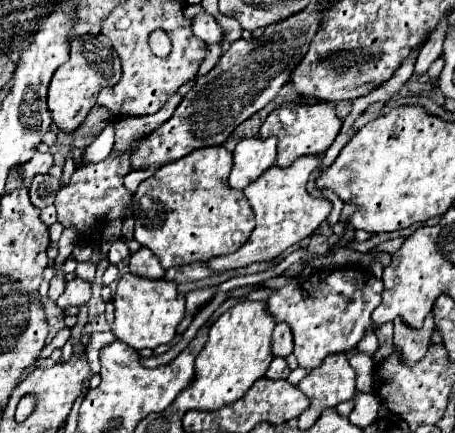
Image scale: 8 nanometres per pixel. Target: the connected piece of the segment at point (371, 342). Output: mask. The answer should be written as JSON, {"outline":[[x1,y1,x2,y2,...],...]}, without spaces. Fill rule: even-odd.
{"outline":[[370,327,370,329,366,331,364,339,360,341,360,345,356,345,356,349,360,349,362,353,368,353,368,355,372,355,372,353,378,349,378,339,376,339,376,335,374,335,374,327]]}

